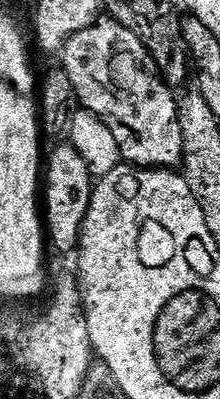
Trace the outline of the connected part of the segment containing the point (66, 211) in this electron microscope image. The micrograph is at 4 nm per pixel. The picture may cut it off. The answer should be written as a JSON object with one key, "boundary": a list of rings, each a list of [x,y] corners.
{"boundary":[[[63,142],[53,150],[47,153],[46,167],[42,172],[42,220],[46,225],[46,236],[52,244],[60,252],[77,251],[80,242],[80,228],[84,224],[84,219],[88,213],[90,206],[90,198],[92,197],[92,189],[94,187],[94,177],[88,170],[88,166],[81,158],[78,150],[73,148],[68,142]]]}

